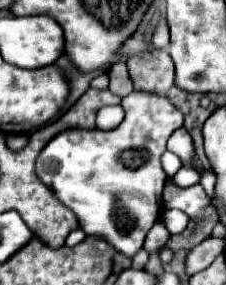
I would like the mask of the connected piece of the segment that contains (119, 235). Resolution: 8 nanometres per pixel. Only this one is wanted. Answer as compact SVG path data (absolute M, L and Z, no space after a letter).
M133 90L129 96L125 96L123 104L125 120L115 130L65 130L43 148L43 152L37 158L35 170L39 180L55 192L57 200L77 216L87 236L105 238L107 242L111 242L111 246L115 246L115 250L131 258L137 250L143 248L145 234L151 230L151 226L163 212L161 190L167 176L161 168L161 154L165 152L165 144L171 132L183 126L183 114L171 104L167 96L147 94L141 90Z

